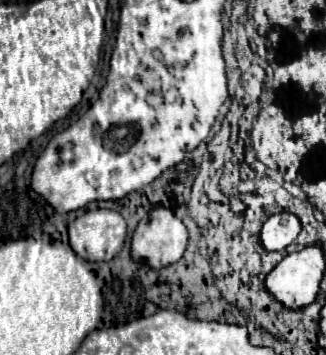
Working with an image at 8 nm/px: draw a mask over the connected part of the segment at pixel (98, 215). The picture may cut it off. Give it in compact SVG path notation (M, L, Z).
M110 209L86 211L68 225L70 247L86 261L110 261L124 245L126 221Z

